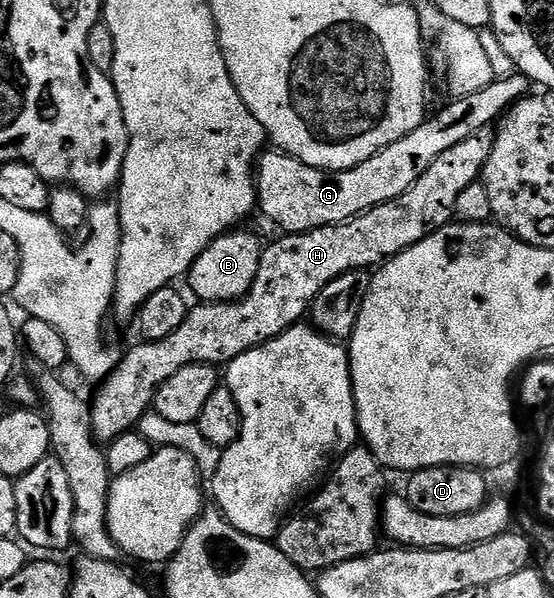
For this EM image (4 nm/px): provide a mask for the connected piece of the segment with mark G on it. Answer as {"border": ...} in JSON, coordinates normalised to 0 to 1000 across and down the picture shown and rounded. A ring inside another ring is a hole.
{"border":[[[937,122],[922,124],[912,132],[890,132],[877,149],[863,149],[863,156],[809,169],[816,172],[805,174],[789,192],[774,191],[755,216],[711,236],[711,242],[679,253],[668,269],[653,269],[653,276],[639,276],[639,283],[583,286],[504,251],[478,251],[458,288],[468,358],[477,358],[495,378],[507,380],[507,388],[542,393],[547,386],[628,373],[682,343],[711,336],[711,329],[726,329],[726,323],[733,323],[733,316],[740,316],[740,309],[747,309],[805,249],[819,249],[827,236],[841,236],[841,229],[883,217],[962,151],[960,134]]]}

